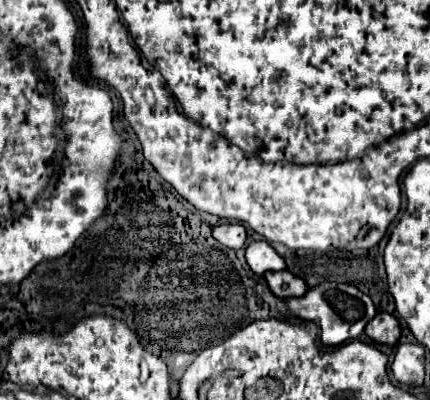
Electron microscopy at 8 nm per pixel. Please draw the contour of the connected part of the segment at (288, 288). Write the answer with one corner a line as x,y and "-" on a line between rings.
289,270
283,272
265,272
265,280
271,288
271,292
277,298
287,298
287,296
303,296
307,292
307,284
293,276

